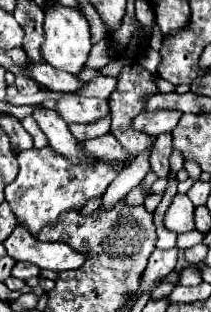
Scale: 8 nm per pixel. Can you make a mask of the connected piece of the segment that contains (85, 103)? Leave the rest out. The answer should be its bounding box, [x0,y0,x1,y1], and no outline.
[57,95,109,123]

